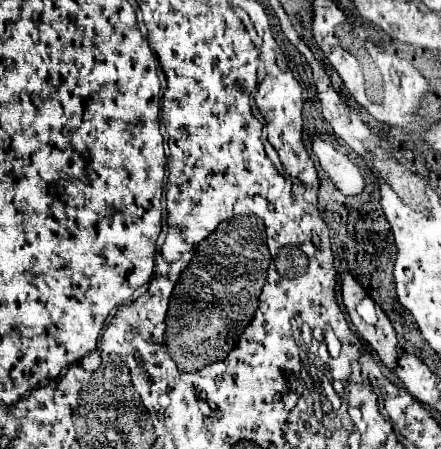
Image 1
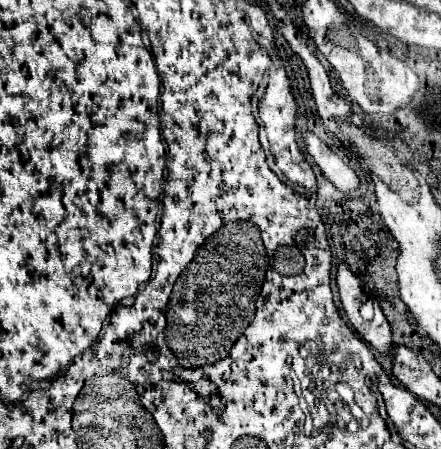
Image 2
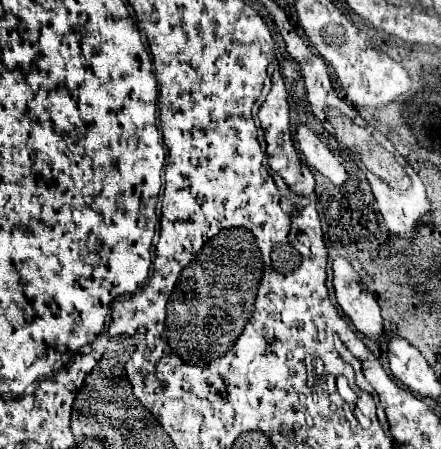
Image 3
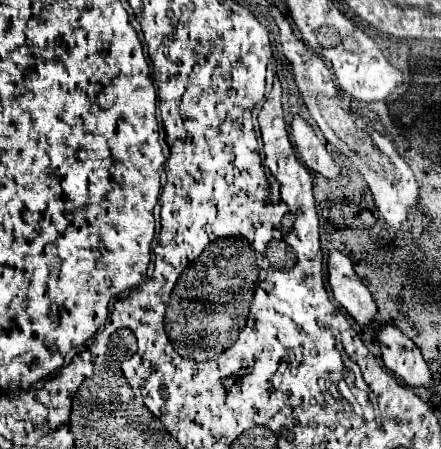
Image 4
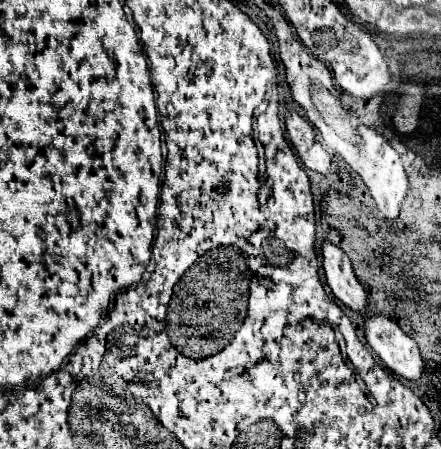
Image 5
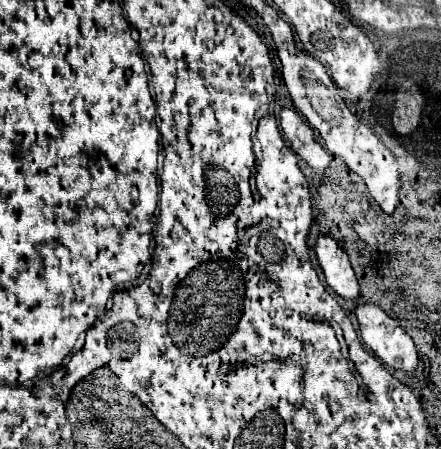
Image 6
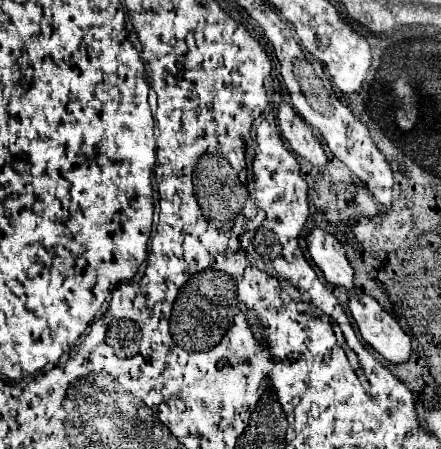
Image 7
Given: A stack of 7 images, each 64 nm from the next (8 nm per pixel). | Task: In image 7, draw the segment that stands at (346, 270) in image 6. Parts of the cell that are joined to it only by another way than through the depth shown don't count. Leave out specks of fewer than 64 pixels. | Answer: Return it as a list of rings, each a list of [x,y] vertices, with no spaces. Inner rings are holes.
[[[314,228],[308,238],[308,252],[316,266],[324,272],[328,284],[344,288],[348,292],[354,290],[354,270],[348,262],[344,246],[328,232]]]

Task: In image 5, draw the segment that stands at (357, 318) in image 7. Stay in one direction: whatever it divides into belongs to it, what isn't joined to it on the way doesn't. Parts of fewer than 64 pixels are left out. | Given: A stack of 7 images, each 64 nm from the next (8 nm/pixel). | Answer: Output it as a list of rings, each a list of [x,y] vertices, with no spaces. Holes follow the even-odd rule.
[[[370,316],[364,324],[366,340],[380,356],[386,368],[406,380],[420,380],[424,374],[424,362],[420,358],[418,344],[400,330],[400,326],[386,316]]]

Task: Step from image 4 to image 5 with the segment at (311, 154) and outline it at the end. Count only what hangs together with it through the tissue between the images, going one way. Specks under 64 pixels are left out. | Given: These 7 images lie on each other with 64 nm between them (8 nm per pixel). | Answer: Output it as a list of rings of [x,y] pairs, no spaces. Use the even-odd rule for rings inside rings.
[[[292,112],[290,118],[286,118],[286,132],[288,140],[294,148],[294,152],[300,156],[306,168],[320,172],[320,174],[330,174],[332,172],[332,160],[330,156],[316,144],[316,134],[314,128],[304,120],[300,114]]]

